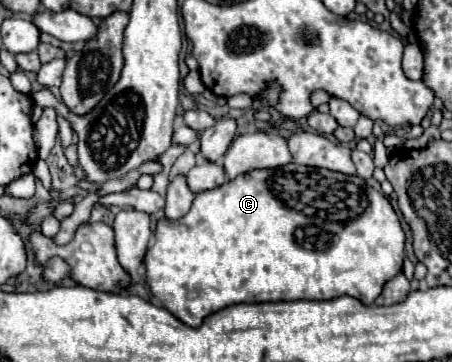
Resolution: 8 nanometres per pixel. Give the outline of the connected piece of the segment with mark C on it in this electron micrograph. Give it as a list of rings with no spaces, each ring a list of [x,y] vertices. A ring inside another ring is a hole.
[[[289,163],[285,167],[277,169],[259,169],[249,171],[245,175],[239,175],[233,181],[227,181],[221,187],[215,187],[213,191],[203,191],[195,197],[189,213],[177,221],[161,219],[157,223],[155,231],[155,245],[147,249],[145,255],[145,271],[147,271],[147,285],[151,293],[165,305],[167,311],[171,311],[177,319],[181,319],[189,327],[199,327],[205,317],[237,303],[265,303],[277,301],[295,300],[329,300],[337,295],[349,295],[359,299],[365,305],[373,305],[373,301],[381,295],[385,283],[393,279],[403,269],[405,259],[405,231],[401,227],[401,221],[397,217],[397,211],[393,209],[391,201],[383,195],[383,191],[375,191],[365,183],[365,179],[359,179],[357,175],[343,175],[329,169],[315,169],[315,167],[295,167],[295,163]]]

